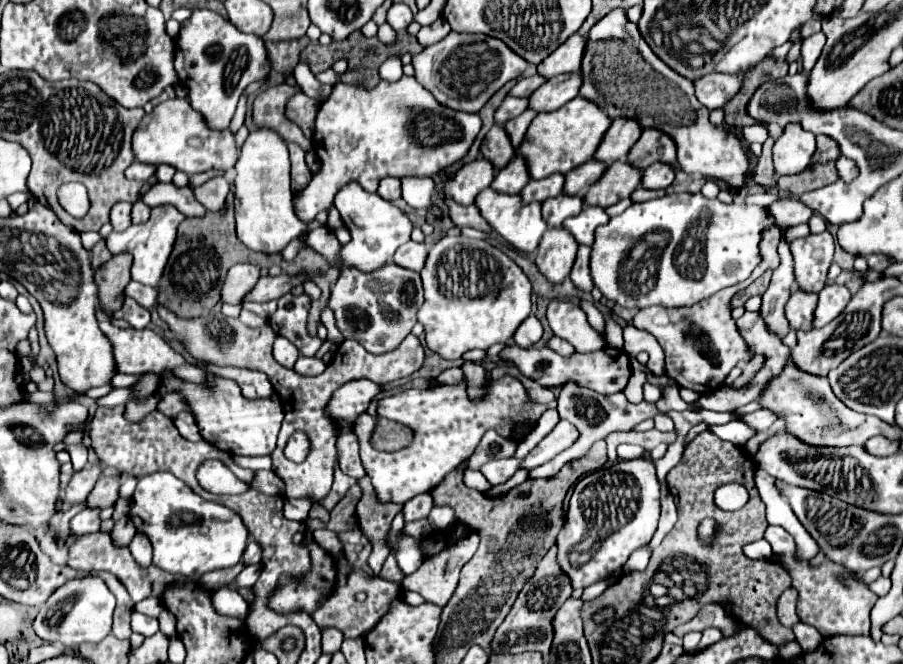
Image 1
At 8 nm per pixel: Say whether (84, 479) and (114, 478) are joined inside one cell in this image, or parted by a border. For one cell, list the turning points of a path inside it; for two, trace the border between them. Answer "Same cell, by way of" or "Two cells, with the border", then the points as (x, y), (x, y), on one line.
Two cells, with the border (86, 502), (97, 480), (106, 470)

